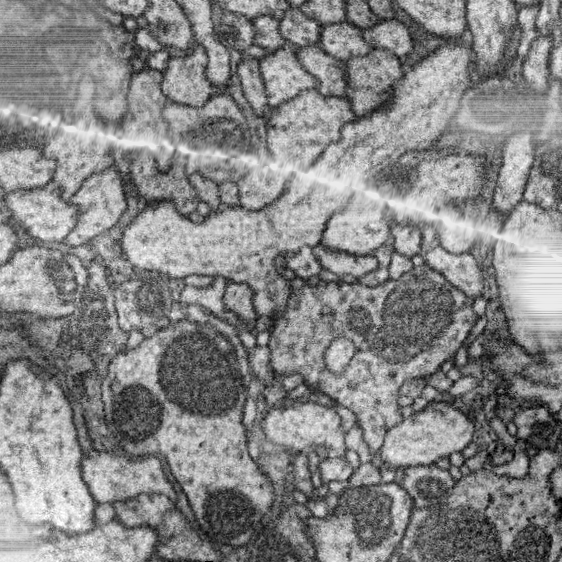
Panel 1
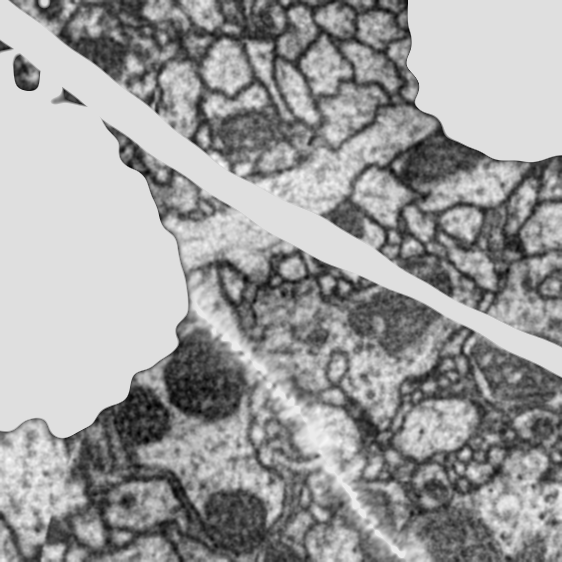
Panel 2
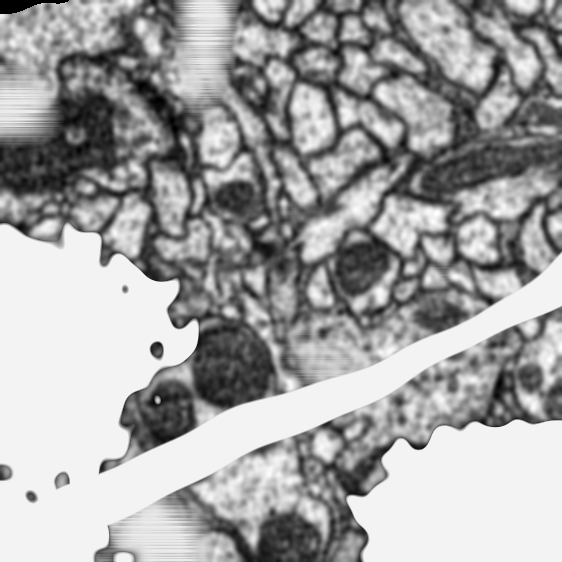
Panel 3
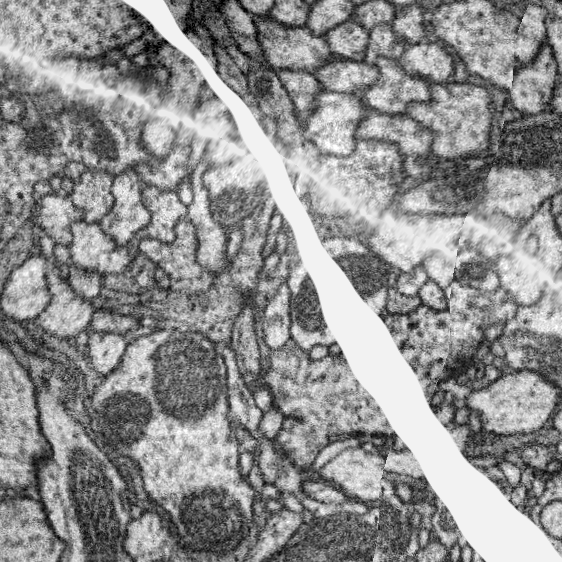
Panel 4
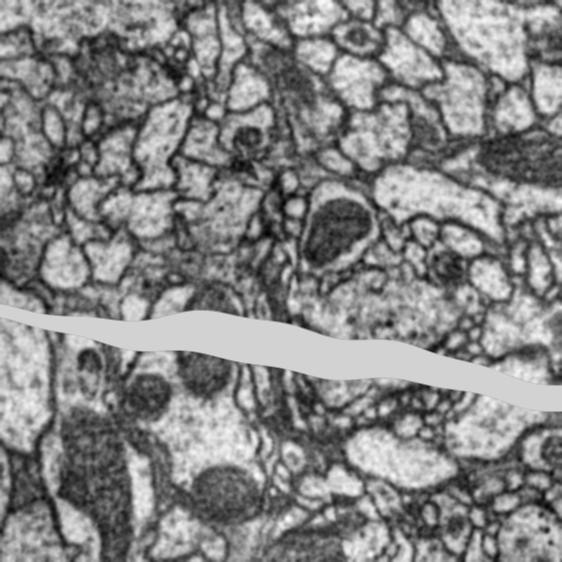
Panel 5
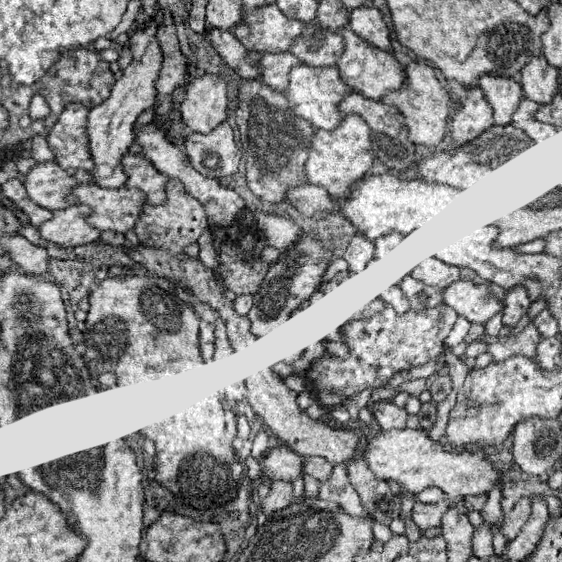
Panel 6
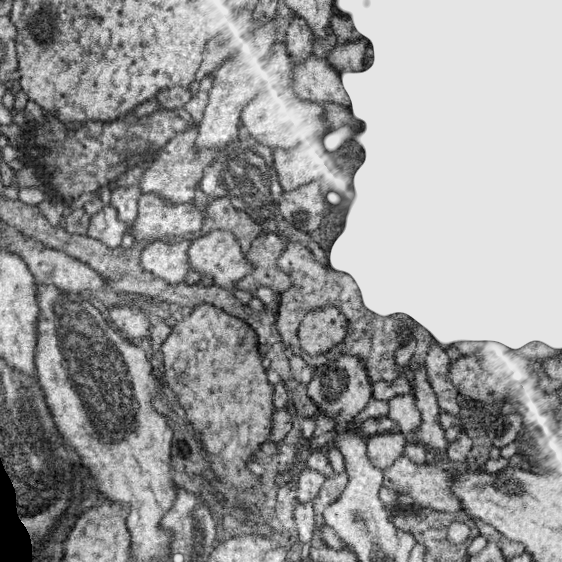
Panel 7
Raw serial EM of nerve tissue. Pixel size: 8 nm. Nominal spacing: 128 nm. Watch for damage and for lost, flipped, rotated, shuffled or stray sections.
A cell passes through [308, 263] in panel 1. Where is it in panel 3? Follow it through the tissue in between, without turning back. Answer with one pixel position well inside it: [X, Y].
[320, 295]

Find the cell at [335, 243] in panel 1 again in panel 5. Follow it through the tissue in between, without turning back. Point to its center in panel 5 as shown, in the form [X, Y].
[403, 190]

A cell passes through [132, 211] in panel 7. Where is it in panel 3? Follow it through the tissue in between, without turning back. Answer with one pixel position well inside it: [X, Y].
[83, 187]

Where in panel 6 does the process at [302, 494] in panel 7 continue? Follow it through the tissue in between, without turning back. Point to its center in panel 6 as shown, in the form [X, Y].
[282, 465]

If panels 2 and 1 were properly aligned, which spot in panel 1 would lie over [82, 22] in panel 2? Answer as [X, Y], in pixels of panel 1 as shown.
[63, 11]

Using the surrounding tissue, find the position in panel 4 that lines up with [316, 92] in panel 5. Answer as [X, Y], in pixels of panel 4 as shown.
[309, 138]

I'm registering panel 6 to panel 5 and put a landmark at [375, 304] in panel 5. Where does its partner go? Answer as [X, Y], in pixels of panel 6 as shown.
[354, 346]

